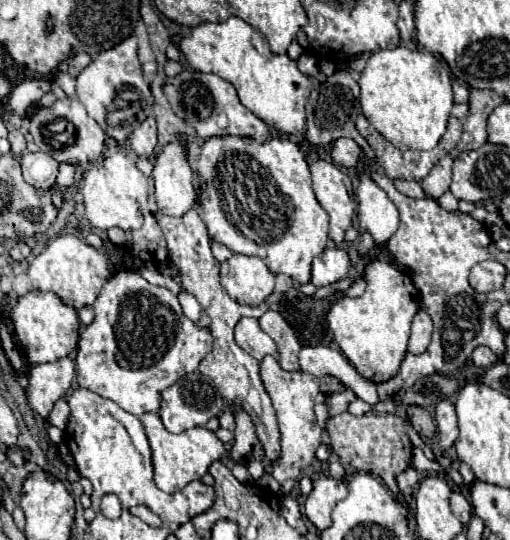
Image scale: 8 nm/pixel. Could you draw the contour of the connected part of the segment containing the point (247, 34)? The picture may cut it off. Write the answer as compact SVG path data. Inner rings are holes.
M236 16L220 24L204 22L192 28L190 34L192 36L186 36L180 42L180 50L194 70L216 74L234 84L240 102L276 130L286 134L298 134L304 130L304 104L312 90L312 82L298 70L296 62L290 60L288 54L272 54L265 37ZM255 35L259 35L261 40L253 40Z

